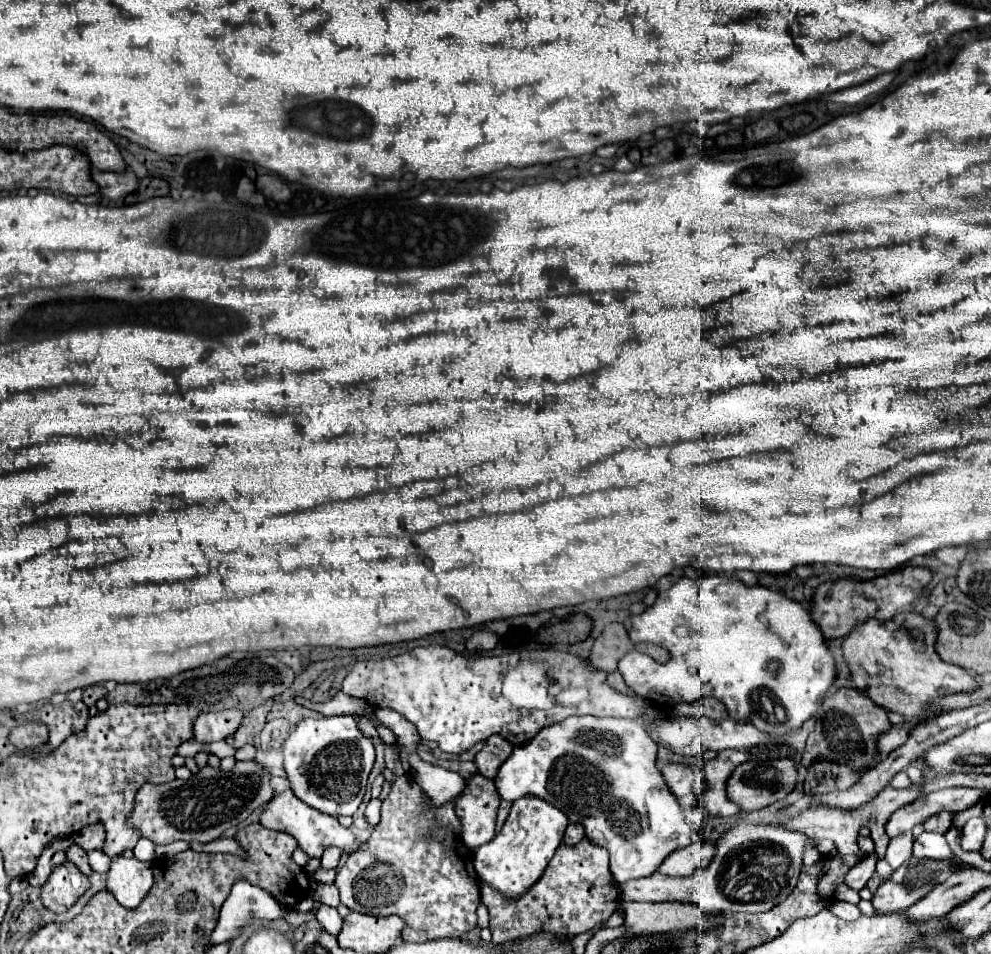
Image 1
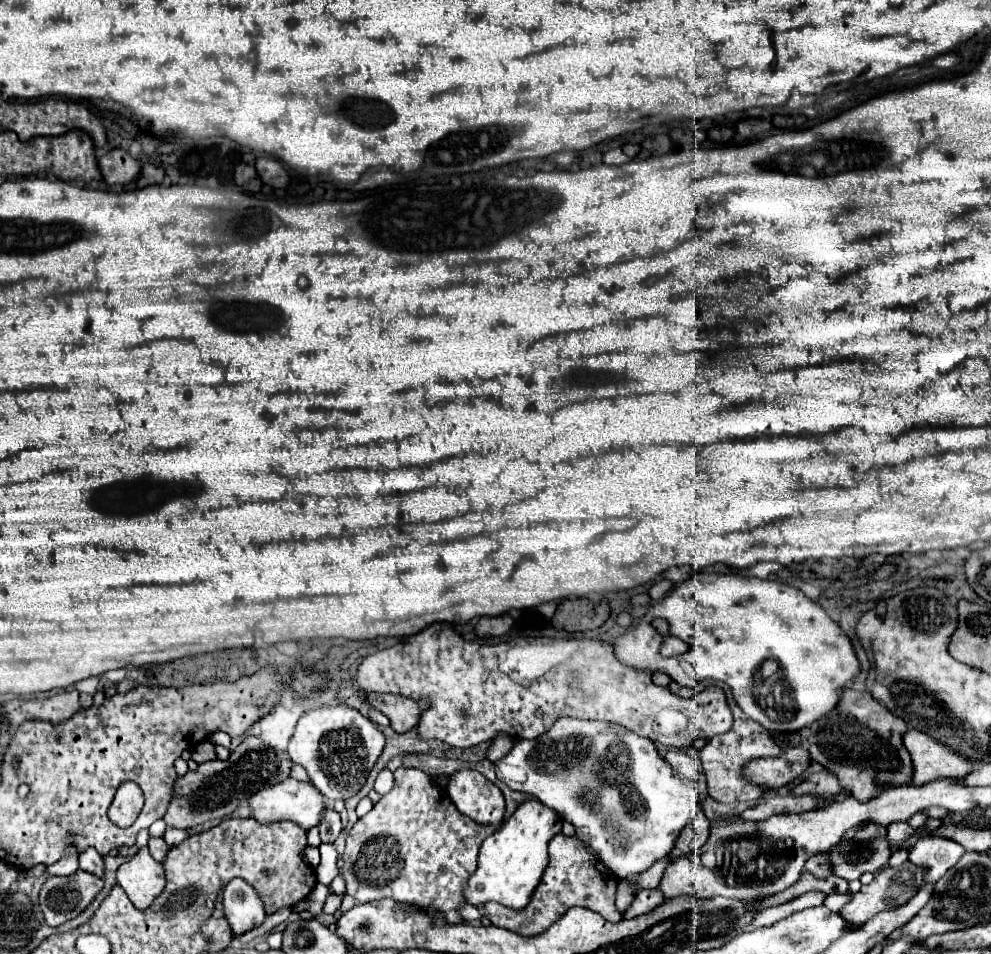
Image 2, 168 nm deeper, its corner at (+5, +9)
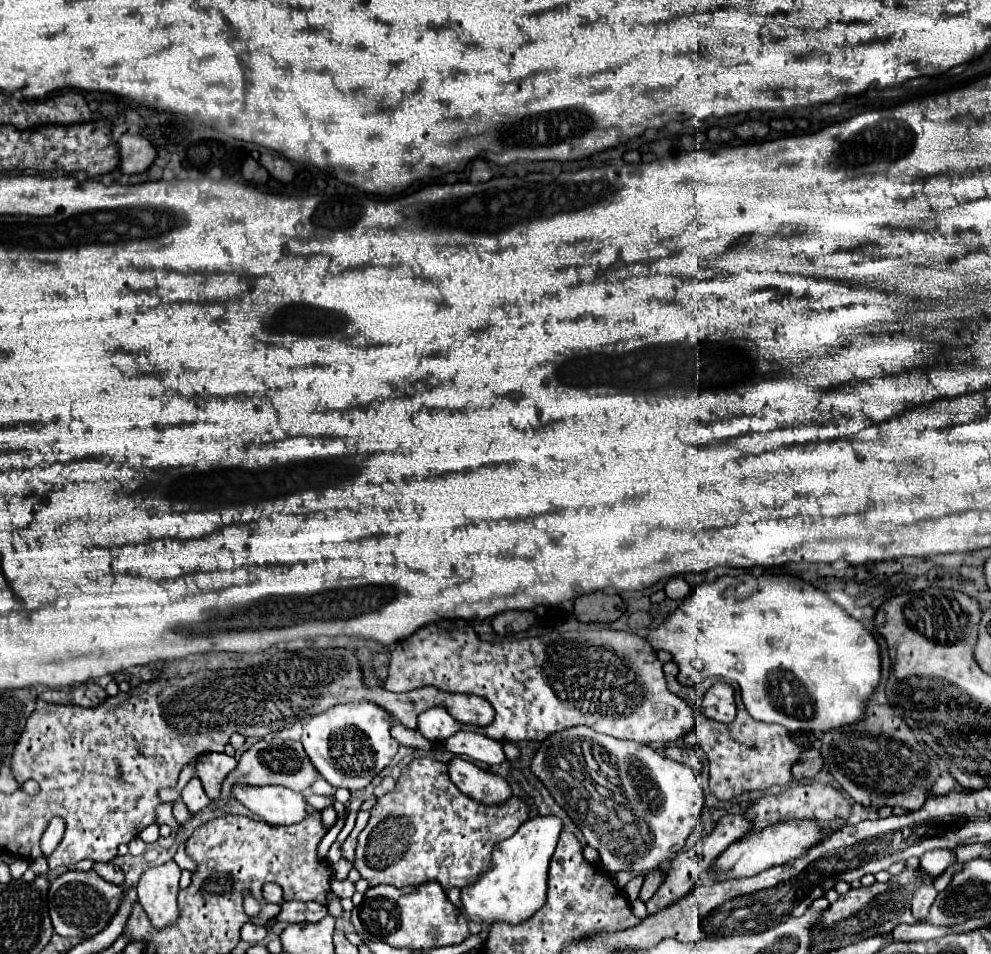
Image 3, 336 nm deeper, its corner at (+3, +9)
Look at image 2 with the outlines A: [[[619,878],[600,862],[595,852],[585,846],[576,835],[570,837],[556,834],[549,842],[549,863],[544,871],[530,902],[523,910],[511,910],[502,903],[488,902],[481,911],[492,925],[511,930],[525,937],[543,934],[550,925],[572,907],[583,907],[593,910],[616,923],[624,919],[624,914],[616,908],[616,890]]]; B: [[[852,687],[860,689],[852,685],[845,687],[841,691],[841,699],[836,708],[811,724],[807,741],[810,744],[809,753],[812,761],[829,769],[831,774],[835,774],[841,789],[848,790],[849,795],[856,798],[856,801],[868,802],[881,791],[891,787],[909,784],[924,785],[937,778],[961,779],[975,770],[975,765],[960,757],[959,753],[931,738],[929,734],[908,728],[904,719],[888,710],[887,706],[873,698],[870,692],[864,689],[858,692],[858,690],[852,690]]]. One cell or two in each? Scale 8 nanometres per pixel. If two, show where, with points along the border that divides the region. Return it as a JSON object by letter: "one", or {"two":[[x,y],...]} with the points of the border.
{"A":"one","B":{"two":[[908,728],[902,737],[902,741],[913,766],[911,783]]}}

